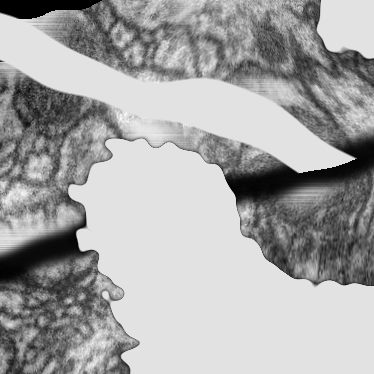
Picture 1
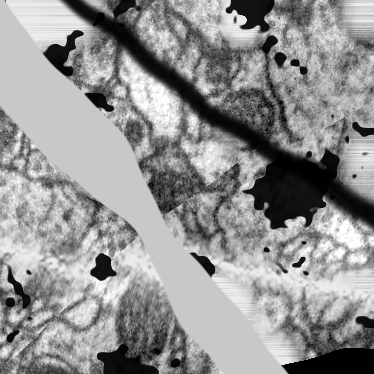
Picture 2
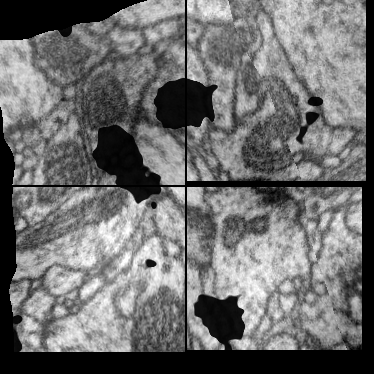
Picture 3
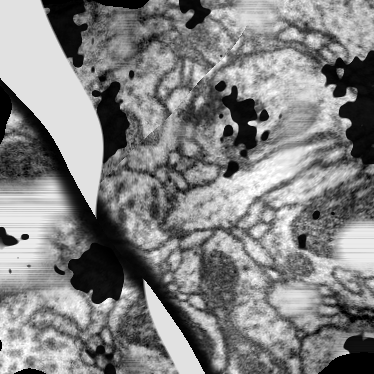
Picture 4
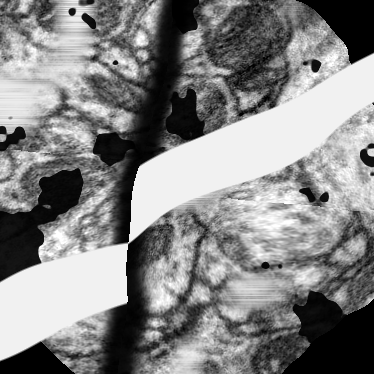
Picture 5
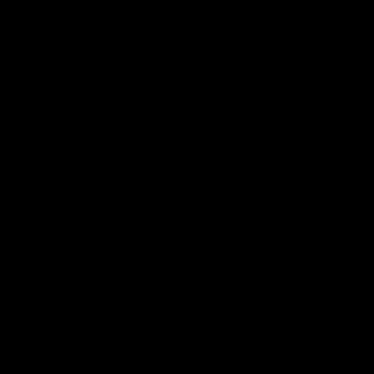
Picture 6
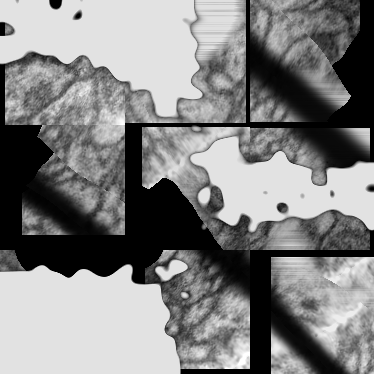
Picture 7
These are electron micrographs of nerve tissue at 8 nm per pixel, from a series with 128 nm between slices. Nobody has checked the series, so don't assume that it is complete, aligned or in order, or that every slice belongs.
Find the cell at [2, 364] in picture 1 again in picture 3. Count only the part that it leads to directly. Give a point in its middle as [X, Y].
[38, 306]

